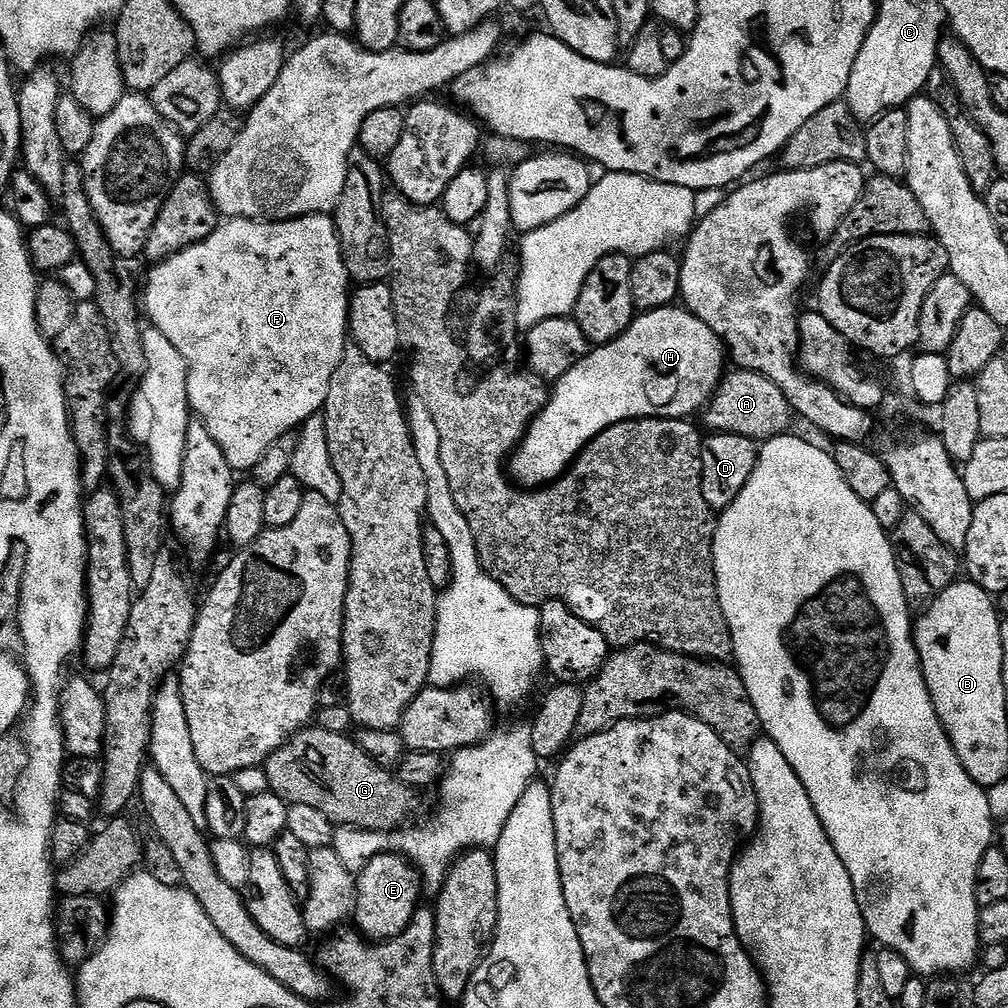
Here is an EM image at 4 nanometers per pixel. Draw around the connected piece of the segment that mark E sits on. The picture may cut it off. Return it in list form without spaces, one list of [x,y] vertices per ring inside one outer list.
[[[383,852],[356,876],[355,927],[369,941],[393,940],[410,926],[416,909],[421,907],[420,892],[422,881],[416,867],[395,852]]]

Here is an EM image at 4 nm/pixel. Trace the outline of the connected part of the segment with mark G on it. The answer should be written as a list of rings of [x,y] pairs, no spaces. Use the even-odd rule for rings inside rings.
[[[317,726],[306,727],[290,737],[270,759],[264,761],[262,767],[269,789],[278,794],[278,798],[289,805],[305,805],[320,810],[333,826],[361,828],[363,832],[394,832],[407,825],[411,821],[408,819],[420,808],[417,789],[407,788],[383,764],[366,754],[366,750],[362,750],[362,746],[348,734],[330,733]]]

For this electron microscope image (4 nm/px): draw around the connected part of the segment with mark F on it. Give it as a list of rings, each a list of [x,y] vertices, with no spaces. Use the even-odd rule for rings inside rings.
[[[331,215],[299,216],[293,220],[229,220],[217,223],[214,234],[170,258],[159,261],[148,276],[148,285],[142,288],[142,308],[150,319],[151,327],[162,330],[166,338],[186,358],[188,367],[188,407],[195,419],[203,422],[210,430],[214,442],[222,446],[226,462],[237,473],[255,469],[256,463],[287,432],[296,432],[310,417],[317,415],[330,394],[330,378],[342,362],[345,344],[349,343],[348,302],[350,299],[350,281],[344,265],[343,252],[340,249],[339,234]]]

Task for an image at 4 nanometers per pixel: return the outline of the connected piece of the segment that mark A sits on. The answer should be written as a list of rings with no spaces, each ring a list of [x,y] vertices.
[[[732,370],[720,381],[720,389],[708,401],[702,419],[709,433],[738,434],[742,438],[763,442],[785,435],[791,429],[788,427],[794,421],[794,413],[786,394],[782,394],[782,390],[774,386],[770,378],[753,372]]]

